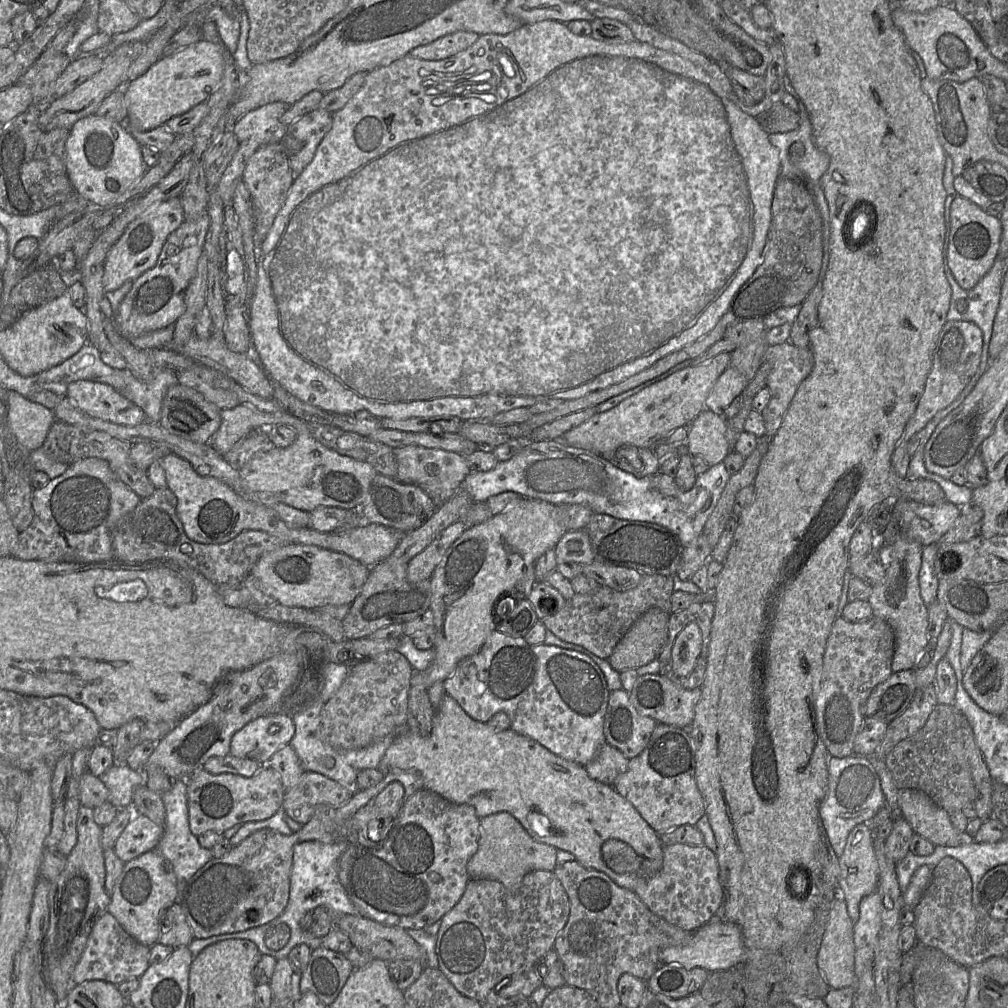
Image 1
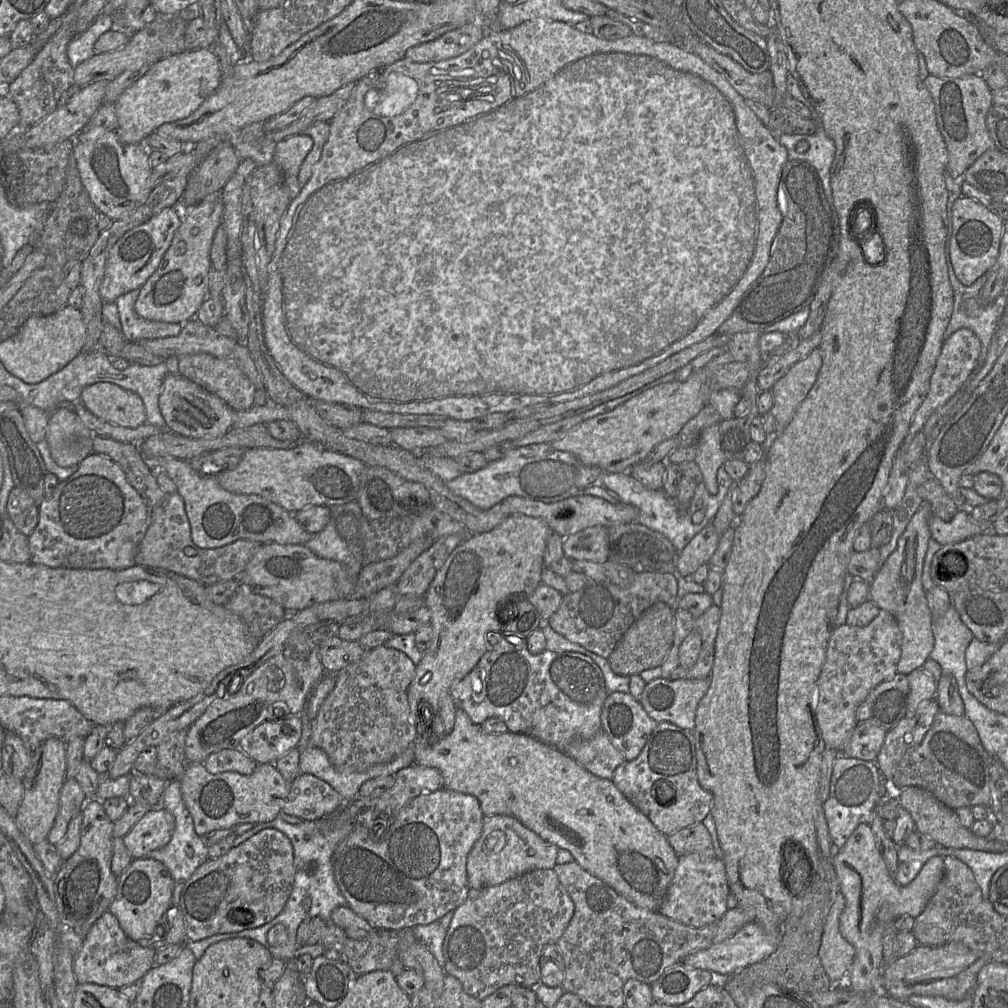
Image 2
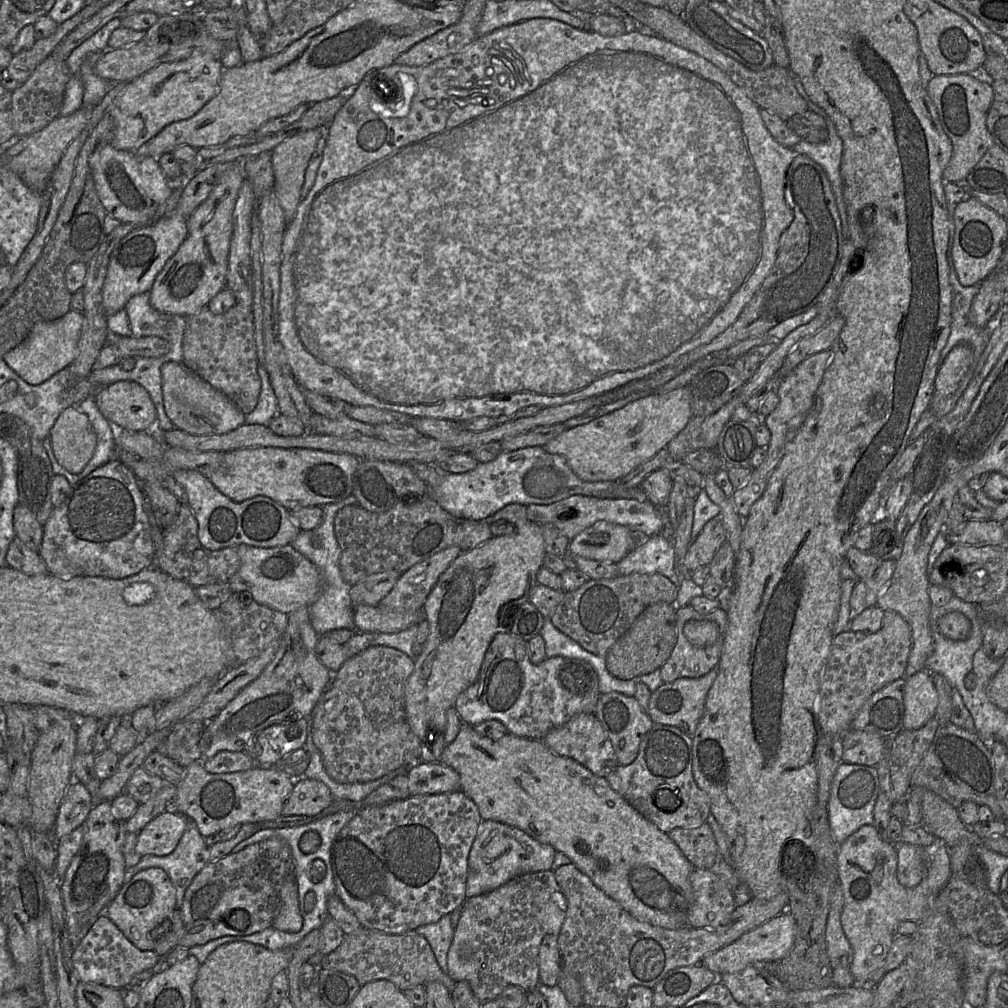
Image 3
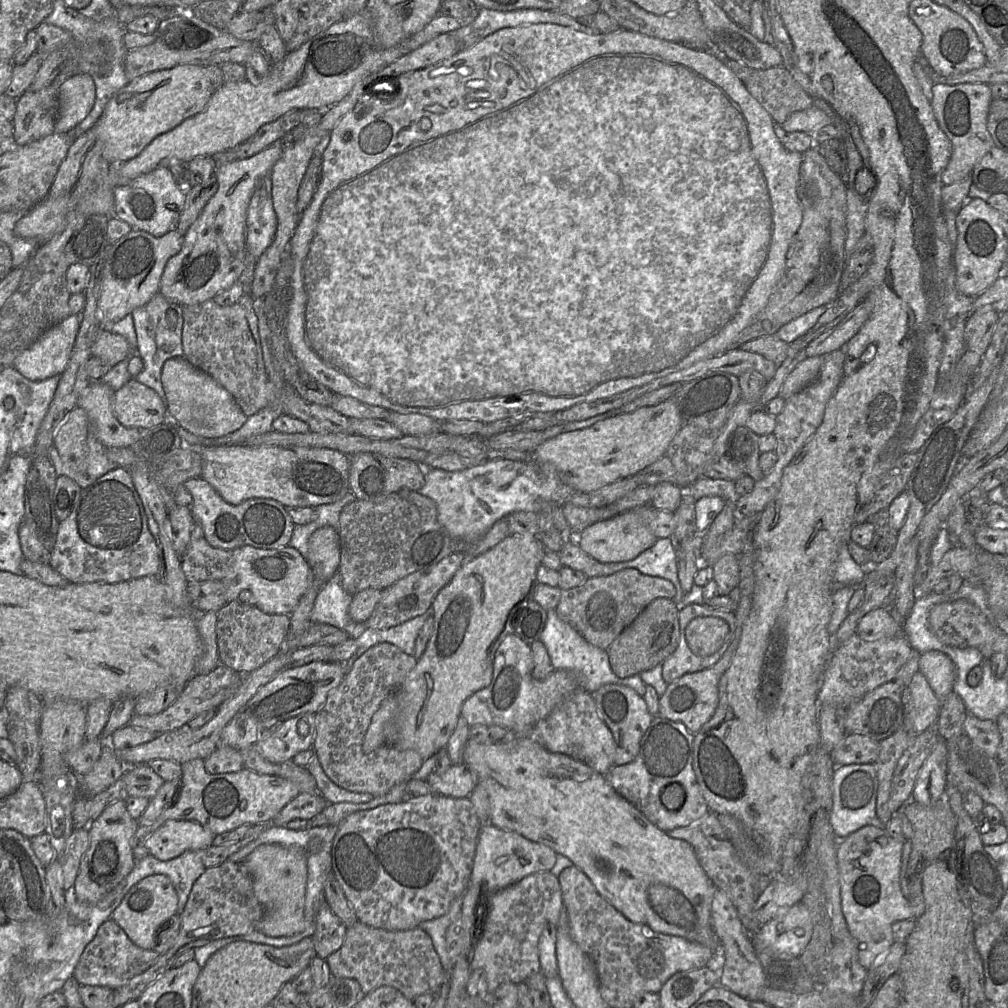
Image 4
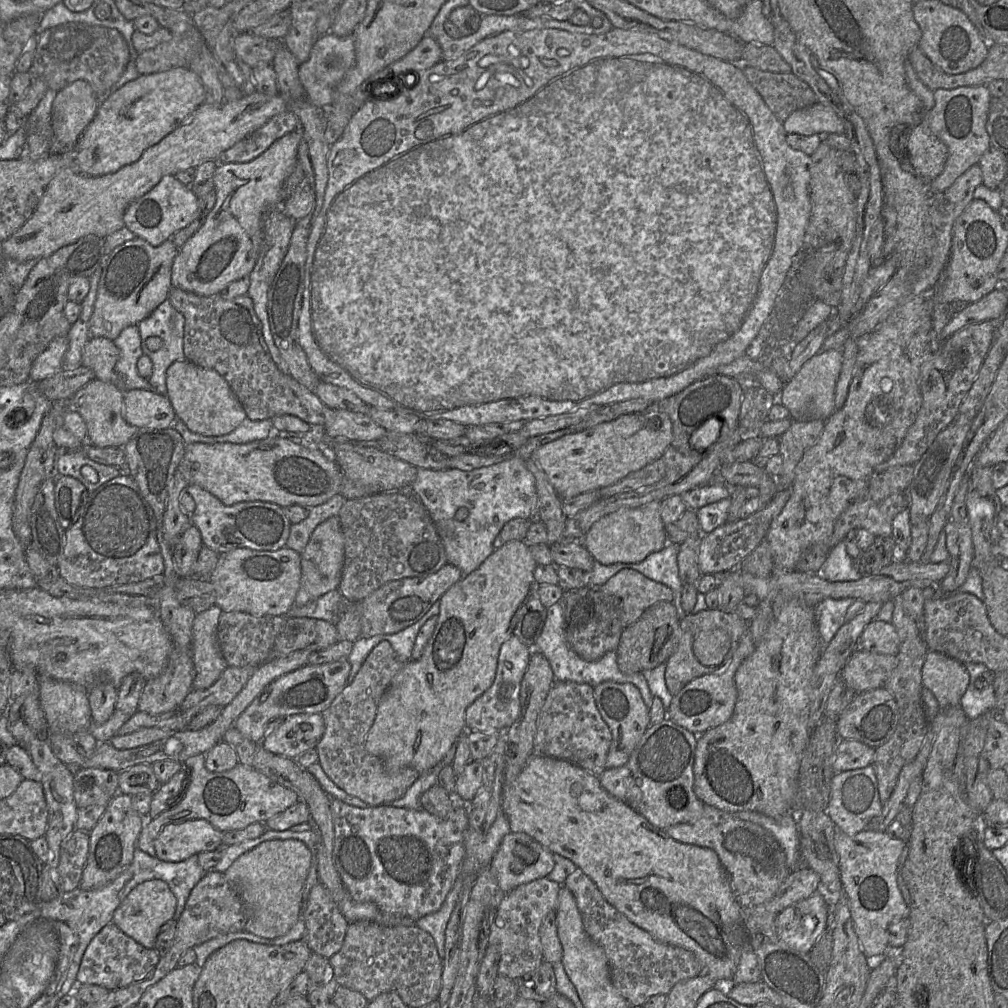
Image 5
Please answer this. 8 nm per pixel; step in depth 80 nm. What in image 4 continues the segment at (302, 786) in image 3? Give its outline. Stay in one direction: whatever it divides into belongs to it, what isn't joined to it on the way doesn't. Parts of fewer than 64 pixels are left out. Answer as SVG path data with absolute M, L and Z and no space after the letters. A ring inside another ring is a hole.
M300 792L297 797L283 807L271 824L284 826L289 821L296 819L309 820L318 815L327 804L329 803L319 792Z

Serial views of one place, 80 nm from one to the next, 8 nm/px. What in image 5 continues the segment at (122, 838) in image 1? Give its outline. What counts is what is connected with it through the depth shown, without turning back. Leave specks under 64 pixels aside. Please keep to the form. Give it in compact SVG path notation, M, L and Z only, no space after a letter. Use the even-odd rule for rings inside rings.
M193 819L179 824L167 824L154 840L155 855L165 862L181 862L202 852L209 852L223 847L223 832L216 829L205 819Z

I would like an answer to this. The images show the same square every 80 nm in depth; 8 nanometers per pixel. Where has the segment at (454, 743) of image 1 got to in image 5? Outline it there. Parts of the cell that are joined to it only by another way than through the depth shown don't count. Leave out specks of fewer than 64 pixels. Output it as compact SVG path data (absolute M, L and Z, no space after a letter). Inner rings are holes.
M533 753L531 755L529 760L527 761L525 767L523 768L522 772L519 774L518 778L516 779L516 781L514 782L513 785L506 785L505 774L504 774L504 786L503 786L501 810L508 819L511 833L523 832L523 833L531 836L533 839L535 839L537 842L539 842L546 848L548 848L552 853L558 853L558 854L562 855L563 857L570 859L578 868L580 868L587 876L589 876L594 881L594 883L597 885L597 887L603 894L604 898L611 905L613 905L619 912L624 914L632 923L634 923L635 925L639 926L640 928L648 931L652 936L654 936L657 940L659 940L663 943L666 943L666 944L669 944L672 946L681 947L681 948L684 948L684 949L692 952L701 965L702 974L709 975L709 976L715 978L716 980L718 980L720 983L730 984L730 982L732 981L732 978L737 970L737 966L739 964L742 948L743 948L744 944L748 942L748 938L747 938L747 931L743 925L740 907L735 899L735 896L734 896L732 888L731 888L729 876L728 876L725 868L721 864L717 853L714 850L712 850L710 848L706 848L706 847L700 847L697 845L682 843L682 842L679 842L679 841L671 838L666 833L665 830L654 827L645 817L643 817L642 815L637 813L628 804L626 804L626 803L622 802L621 800L615 798L614 796L610 795L601 786L599 777L597 775L594 775L591 772L589 772L589 771L569 762L569 761L551 758L551 757L539 755L536 753Z

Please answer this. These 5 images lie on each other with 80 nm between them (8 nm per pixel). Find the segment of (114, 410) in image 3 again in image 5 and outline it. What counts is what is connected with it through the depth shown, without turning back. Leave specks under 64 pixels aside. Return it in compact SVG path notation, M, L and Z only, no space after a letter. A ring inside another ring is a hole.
M130 389L123 395L123 416L138 428L172 427L175 411L167 396L155 390Z

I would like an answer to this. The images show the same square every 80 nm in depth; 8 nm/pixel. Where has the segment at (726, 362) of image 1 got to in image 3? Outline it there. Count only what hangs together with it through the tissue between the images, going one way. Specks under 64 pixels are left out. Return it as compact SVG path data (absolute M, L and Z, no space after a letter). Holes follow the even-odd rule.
M687 386L668 393L651 392L620 409L565 430L543 447L551 454L563 456L583 481L618 481L666 448L692 416Z

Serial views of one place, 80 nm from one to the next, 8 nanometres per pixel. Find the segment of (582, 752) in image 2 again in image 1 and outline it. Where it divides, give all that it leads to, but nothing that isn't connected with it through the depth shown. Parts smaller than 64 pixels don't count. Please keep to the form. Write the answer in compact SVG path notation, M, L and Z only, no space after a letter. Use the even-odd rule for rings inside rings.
M604 743L597 755L584 767L592 779L613 785L617 777L626 771L628 761L618 749Z

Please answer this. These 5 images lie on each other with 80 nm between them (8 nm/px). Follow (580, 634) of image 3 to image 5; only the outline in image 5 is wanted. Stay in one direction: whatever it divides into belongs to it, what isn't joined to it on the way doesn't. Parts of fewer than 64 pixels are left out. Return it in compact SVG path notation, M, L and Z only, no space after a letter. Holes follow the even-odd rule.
M634 569L619 571L600 589L620 599L620 621L624 629L637 621L653 604L673 600L673 592L669 587Z

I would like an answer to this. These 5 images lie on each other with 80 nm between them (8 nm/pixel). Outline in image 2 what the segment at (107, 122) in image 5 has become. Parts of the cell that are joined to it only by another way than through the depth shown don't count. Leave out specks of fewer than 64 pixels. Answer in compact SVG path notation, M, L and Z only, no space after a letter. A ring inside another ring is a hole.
M212 48L185 50L179 54L163 57L132 85L126 88L115 103L118 128L115 131L119 140L125 144L143 143L145 138L156 132L165 123L189 117L220 86L223 71L220 61Z

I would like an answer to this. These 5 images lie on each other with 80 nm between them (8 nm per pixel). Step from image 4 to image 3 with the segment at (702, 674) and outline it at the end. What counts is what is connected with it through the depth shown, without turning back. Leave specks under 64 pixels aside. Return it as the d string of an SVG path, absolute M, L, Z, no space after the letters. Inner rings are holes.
M717 666L698 678L679 678L663 683L651 693L647 714L654 723L676 726L687 735L693 736L703 716L707 694L718 674Z

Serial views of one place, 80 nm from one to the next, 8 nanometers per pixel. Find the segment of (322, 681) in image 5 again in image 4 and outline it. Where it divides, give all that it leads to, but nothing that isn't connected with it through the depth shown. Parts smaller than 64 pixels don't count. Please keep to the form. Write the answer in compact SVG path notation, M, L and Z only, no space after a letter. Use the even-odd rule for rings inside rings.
M313 661L281 671L270 682L260 687L224 727L220 745L237 750L254 746L283 721L300 714L318 712L325 704L328 693L341 683L346 670L344 663Z

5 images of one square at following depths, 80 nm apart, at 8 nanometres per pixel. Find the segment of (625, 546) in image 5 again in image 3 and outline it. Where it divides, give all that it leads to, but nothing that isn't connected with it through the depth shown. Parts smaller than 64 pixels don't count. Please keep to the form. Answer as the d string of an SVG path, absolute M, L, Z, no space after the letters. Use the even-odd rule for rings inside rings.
M599 521L571 539L568 550L586 559L618 563L649 538L627 526Z

